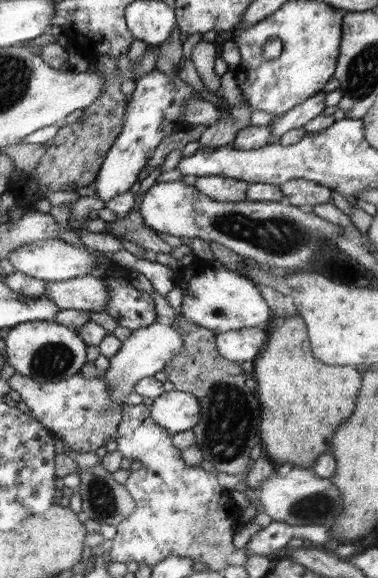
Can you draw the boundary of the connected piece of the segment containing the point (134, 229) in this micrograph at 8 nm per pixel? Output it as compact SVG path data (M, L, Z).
M135 206L124 219L119 218L114 223L107 223L103 233L113 237L123 237L139 247L154 253L171 253L172 247L162 240L160 236L144 224L140 215L139 207Z

